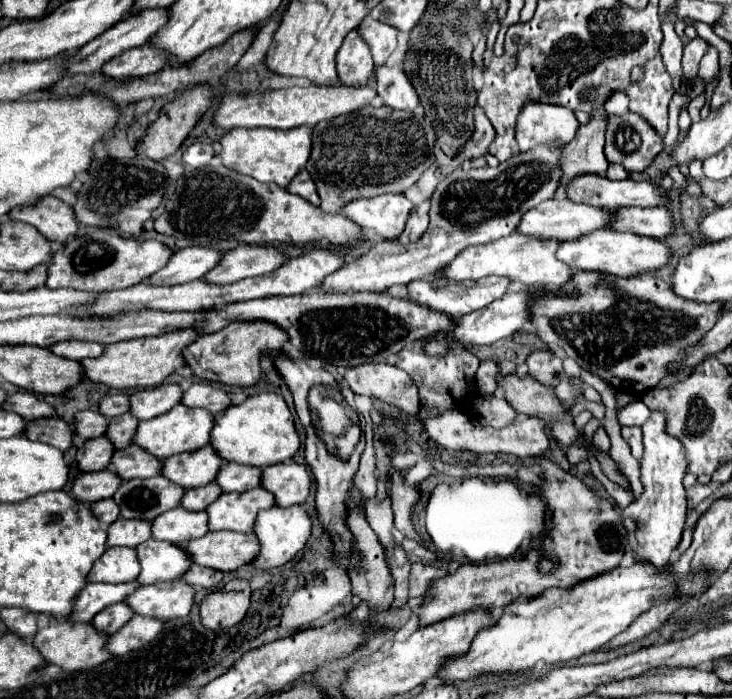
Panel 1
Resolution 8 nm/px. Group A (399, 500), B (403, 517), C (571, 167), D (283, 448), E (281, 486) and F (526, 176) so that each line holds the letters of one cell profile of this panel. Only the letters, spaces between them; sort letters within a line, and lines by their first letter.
A B
C
D
E
F

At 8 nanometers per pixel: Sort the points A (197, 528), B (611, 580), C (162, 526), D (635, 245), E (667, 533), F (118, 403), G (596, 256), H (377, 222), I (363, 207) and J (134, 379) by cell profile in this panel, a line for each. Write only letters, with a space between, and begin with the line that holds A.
A C
B
D G
E
F
H I
J

